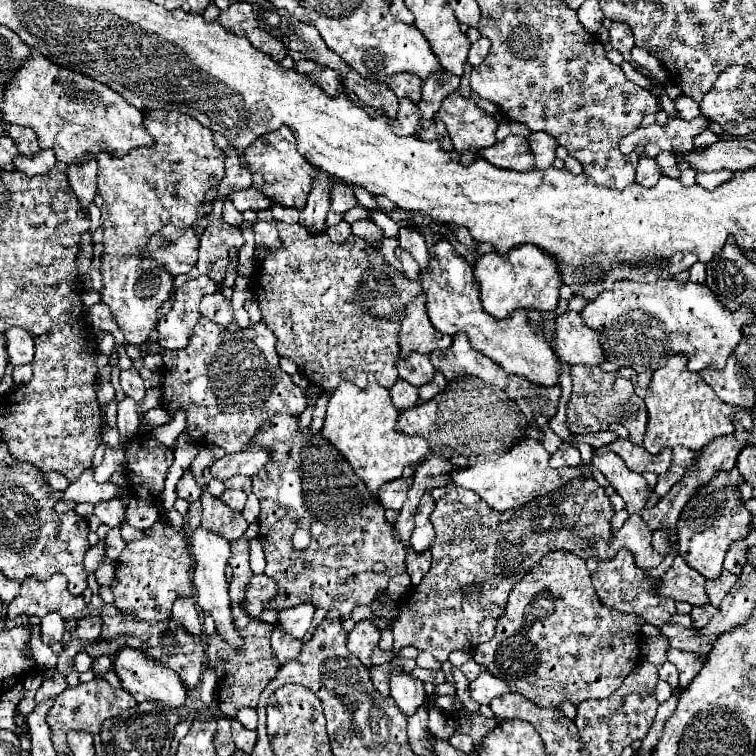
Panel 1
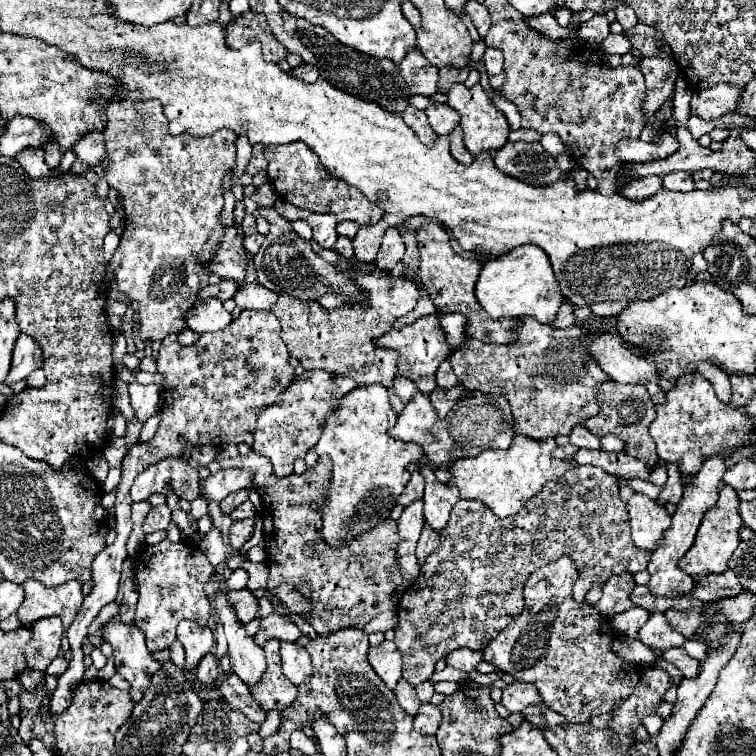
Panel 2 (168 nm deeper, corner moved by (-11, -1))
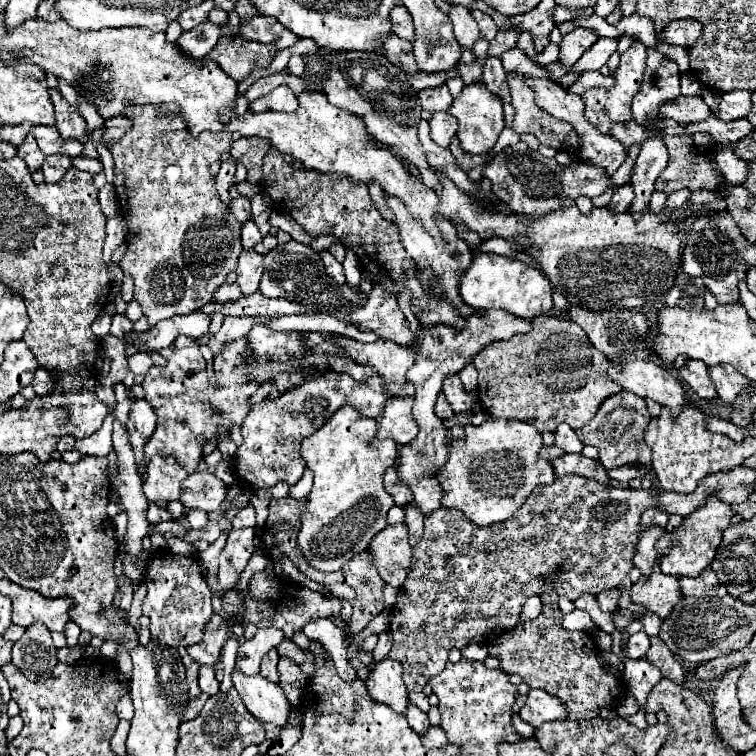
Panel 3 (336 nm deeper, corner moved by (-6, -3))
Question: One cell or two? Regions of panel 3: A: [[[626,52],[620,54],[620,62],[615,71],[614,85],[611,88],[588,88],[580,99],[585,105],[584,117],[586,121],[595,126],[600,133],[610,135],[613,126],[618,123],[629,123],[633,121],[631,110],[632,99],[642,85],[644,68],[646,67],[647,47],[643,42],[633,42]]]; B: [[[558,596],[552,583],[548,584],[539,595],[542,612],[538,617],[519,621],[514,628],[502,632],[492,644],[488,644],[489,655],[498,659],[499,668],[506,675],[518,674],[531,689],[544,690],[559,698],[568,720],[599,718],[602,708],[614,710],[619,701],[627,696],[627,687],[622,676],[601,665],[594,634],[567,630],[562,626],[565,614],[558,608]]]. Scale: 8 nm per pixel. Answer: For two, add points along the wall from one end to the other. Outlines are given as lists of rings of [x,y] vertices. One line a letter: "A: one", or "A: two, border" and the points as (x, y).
A: one
B: one

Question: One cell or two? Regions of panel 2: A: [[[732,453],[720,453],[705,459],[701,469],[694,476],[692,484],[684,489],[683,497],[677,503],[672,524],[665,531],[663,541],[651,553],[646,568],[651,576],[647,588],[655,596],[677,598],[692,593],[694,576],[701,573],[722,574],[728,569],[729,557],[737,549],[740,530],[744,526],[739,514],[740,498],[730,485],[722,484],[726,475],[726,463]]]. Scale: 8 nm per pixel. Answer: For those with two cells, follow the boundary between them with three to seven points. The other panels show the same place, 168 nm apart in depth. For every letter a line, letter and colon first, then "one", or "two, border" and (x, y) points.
A: two, border (721, 483), (716, 501), (702, 516), (690, 547), (677, 562), (683, 570), (693, 577)

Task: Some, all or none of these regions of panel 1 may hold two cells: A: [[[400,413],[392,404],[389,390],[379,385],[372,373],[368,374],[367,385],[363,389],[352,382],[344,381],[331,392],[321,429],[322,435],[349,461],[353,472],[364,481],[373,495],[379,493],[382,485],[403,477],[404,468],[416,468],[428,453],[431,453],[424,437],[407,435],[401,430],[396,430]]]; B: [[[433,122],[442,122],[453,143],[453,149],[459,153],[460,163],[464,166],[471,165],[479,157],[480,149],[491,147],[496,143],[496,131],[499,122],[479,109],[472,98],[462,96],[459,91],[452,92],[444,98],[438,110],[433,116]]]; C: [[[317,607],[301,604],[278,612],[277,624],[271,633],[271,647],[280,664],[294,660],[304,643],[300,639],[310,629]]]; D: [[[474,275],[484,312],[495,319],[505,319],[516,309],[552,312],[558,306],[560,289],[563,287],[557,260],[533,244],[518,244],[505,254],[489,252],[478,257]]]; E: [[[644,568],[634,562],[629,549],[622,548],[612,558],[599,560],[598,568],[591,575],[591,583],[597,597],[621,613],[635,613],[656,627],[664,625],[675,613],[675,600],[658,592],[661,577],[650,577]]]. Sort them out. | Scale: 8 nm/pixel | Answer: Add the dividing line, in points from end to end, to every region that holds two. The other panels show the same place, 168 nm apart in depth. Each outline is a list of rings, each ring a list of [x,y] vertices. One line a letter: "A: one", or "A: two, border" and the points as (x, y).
A: one
B: one
C: two, border (277, 624), (290, 635), (299, 639)
D: one
E: one

